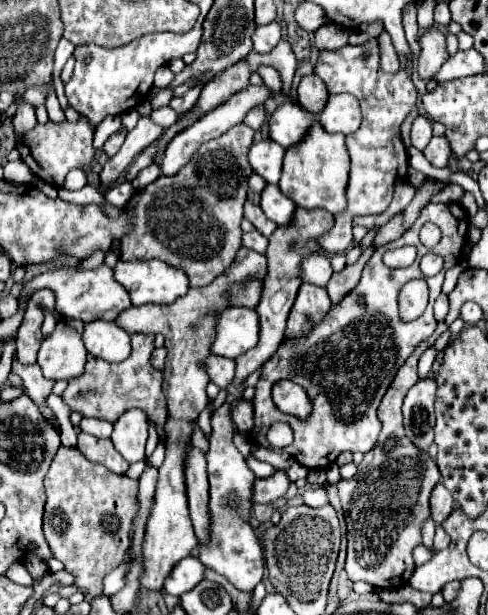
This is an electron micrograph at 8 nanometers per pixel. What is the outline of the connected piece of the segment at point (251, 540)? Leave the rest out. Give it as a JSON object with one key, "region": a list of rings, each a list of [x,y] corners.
{"region":[[[223,405],[215,411],[211,419],[211,439],[209,439],[209,453],[207,453],[207,473],[209,473],[209,485],[211,485],[211,543],[207,547],[199,549],[199,561],[213,571],[225,575],[239,591],[251,593],[257,583],[263,579],[265,561],[263,561],[263,547],[249,525],[251,517],[251,485],[253,485],[253,471],[247,467],[243,455],[233,445],[233,425],[229,419],[229,405]]]}

